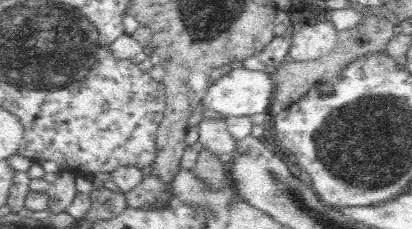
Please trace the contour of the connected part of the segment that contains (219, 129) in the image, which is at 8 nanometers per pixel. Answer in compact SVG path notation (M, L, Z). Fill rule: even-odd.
M226 117L202 118L198 124L198 147L207 149L212 155L218 156L235 150L236 139L229 132Z

